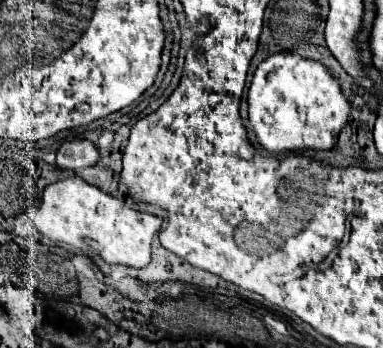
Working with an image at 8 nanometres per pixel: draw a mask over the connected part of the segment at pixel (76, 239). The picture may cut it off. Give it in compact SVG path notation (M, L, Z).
M72 176L46 186L42 204L34 214L34 224L40 234L54 242L66 242L82 252L98 252L108 264L142 268L150 262L152 238L160 230L162 218L130 208L98 186Z

